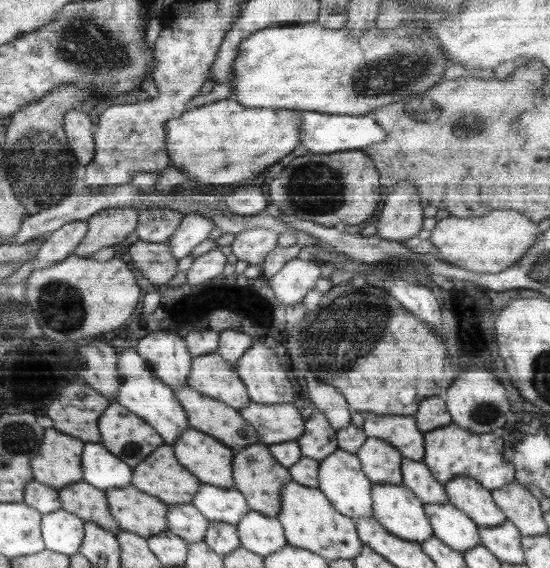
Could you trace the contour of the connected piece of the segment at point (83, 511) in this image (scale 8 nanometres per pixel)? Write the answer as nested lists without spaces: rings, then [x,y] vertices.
[[[83,480],[57,490],[61,499],[61,509],[80,516],[84,522],[97,523],[101,528],[118,535],[119,523],[111,515],[105,490],[94,487]]]

